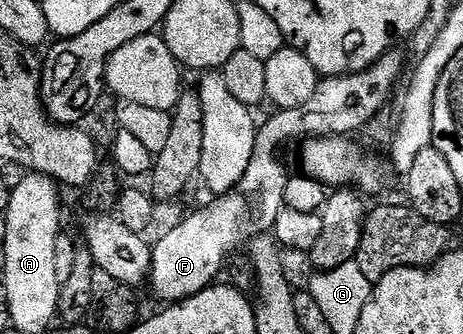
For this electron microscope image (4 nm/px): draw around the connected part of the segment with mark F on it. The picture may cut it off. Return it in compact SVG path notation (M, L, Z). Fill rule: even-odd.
M398 49L389 50L385 56L381 56L367 70L356 74L343 74L339 78L324 77L317 84L317 92L309 96L309 100L301 108L289 108L288 110L276 109L275 115L267 123L260 125L255 131L255 143L253 144L253 160L249 160L249 168L245 168L245 176L237 183L234 190L227 194L220 194L208 206L195 210L186 215L182 223L175 227L165 240L157 243L151 251L151 269L149 271L149 287L163 304L174 304L185 298L192 298L194 294L201 293L216 281L219 273L224 273L225 267L233 254L240 248L246 247L252 238L266 235L274 231L277 216L285 209L285 184L289 177L287 166L283 163L283 146L290 142L302 143L308 138L330 138L336 136L354 135L354 130L362 131L372 119L378 117L399 77L403 74L403 58Z

